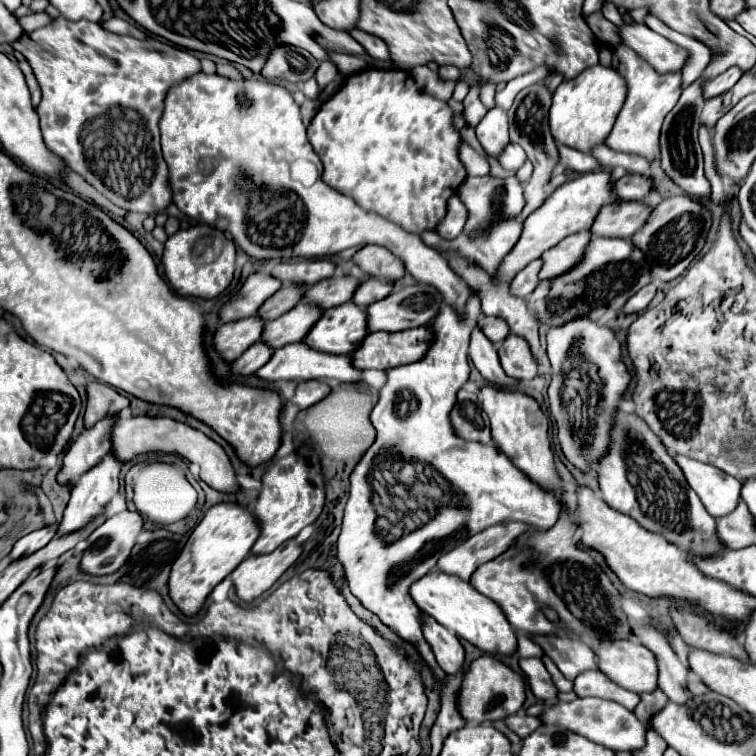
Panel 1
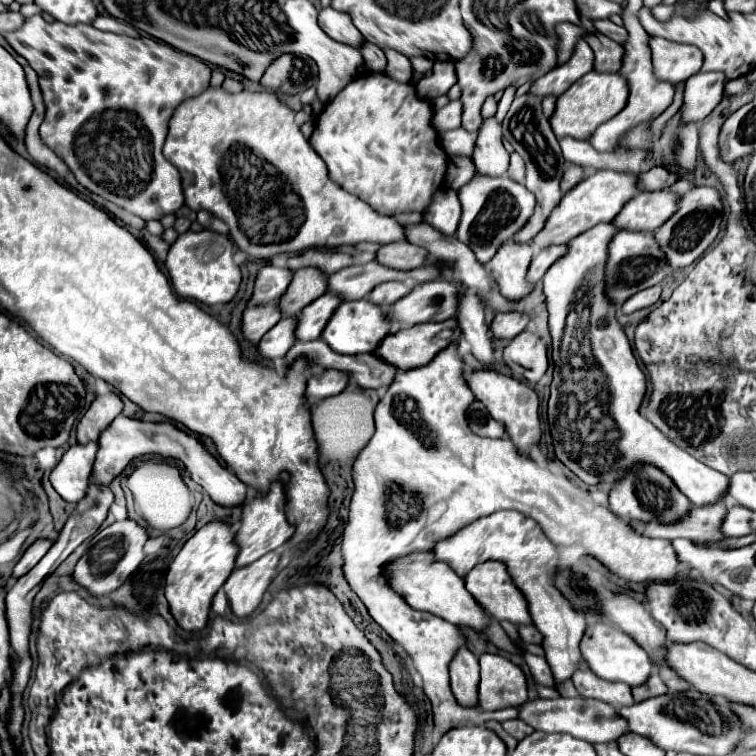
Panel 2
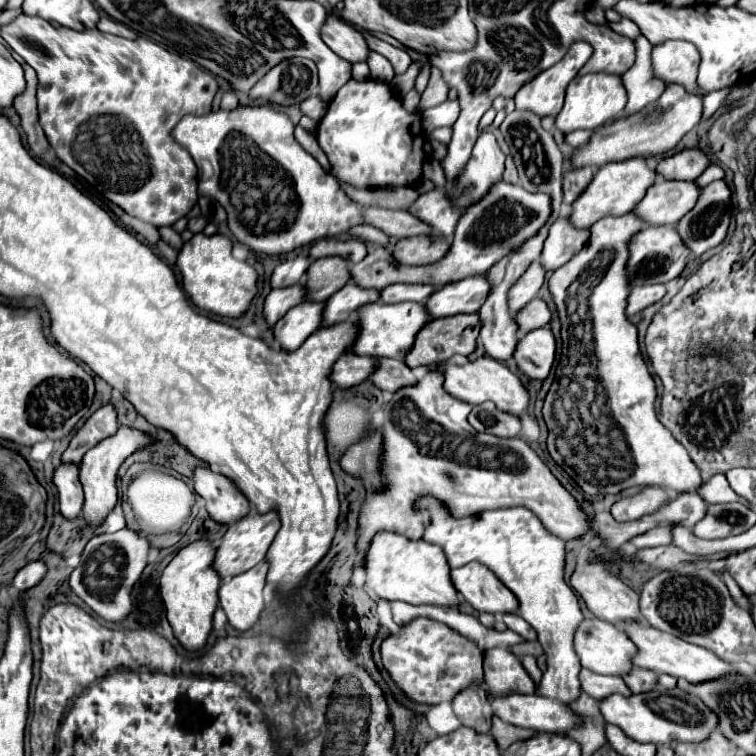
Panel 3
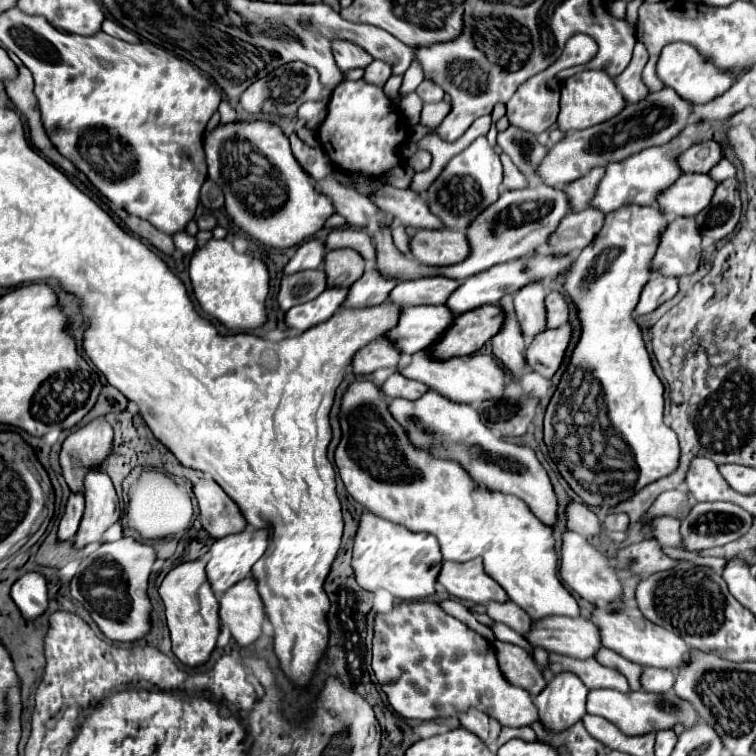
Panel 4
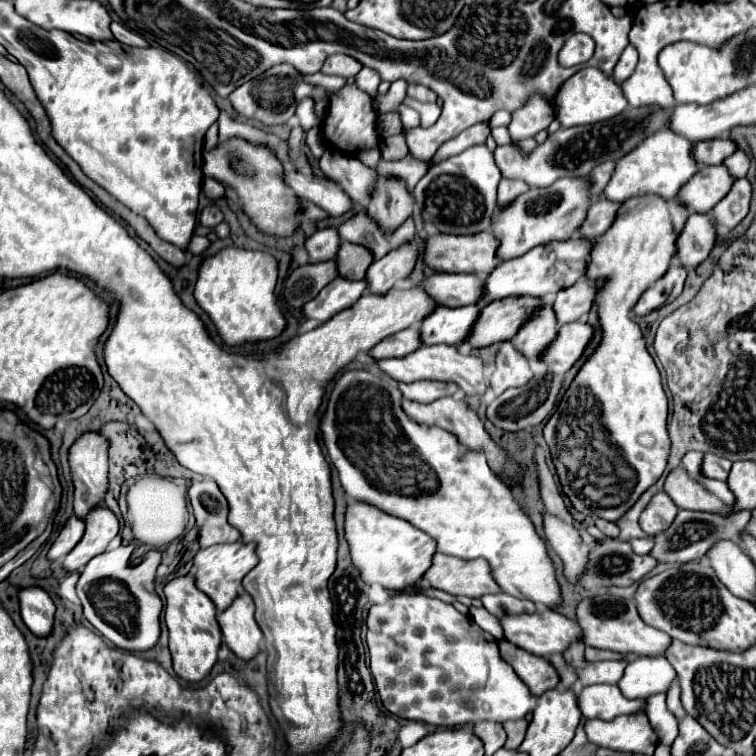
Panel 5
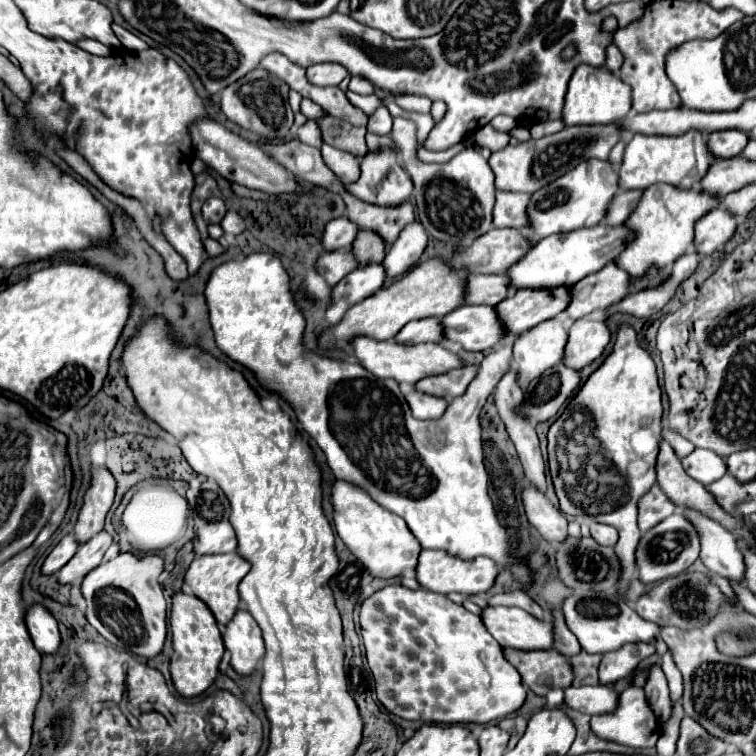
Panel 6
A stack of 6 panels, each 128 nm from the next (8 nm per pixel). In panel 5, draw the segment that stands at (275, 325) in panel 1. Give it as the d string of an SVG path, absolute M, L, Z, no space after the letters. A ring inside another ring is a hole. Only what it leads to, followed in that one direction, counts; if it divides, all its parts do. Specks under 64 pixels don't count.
M408 242L402 244L400 248L394 248L368 268L366 274L366 280L370 284L368 290L372 294L386 294L394 286L394 282L406 278L414 270L416 260L418 260L416 242Z

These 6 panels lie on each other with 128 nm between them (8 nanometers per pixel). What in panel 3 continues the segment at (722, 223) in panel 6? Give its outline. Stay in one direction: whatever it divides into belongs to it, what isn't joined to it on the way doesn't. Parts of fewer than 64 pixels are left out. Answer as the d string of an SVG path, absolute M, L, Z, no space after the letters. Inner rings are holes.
M646 226L642 232L638 232L632 238L630 248L630 260L628 260L628 276L632 286L642 284L666 284L682 274L690 260L690 252L680 240L680 234L676 232L676 226Z

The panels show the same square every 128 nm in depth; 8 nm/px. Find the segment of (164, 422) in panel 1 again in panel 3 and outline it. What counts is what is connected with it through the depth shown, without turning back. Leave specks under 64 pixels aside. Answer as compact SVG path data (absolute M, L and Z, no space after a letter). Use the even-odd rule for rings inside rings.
M120 426L118 432L114 436L110 436L108 440L102 440L100 444L96 444L92 450L86 452L82 464L80 464L80 482L84 486L84 520L88 526L96 528L100 526L106 516L114 510L116 502L118 502L118 490L116 490L116 472L120 468L120 464L126 460L126 456L130 456L132 452L136 452L138 448L144 448L150 442L150 438L134 428L128 426ZM210 468L194 470L194 490L204 498L210 518L218 524L232 524L250 514L250 502L222 474Z

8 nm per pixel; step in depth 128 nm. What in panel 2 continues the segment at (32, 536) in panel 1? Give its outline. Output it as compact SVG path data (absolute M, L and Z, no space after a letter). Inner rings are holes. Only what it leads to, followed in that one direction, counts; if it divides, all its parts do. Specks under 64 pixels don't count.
M38 540L38 542L34 542L34 544L24 552L24 556L20 558L20 562L14 566L12 578L20 578L20 576L28 574L28 570L32 570L32 568L42 560L42 556L48 552L50 546L52 546L50 540Z

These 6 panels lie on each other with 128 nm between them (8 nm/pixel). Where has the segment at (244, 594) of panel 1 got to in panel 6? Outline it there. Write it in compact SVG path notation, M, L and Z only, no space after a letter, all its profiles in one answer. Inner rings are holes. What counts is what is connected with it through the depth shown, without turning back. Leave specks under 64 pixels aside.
M238 610L224 628L224 644L230 652L230 666L240 676L250 676L264 656L264 640L256 620L248 610Z

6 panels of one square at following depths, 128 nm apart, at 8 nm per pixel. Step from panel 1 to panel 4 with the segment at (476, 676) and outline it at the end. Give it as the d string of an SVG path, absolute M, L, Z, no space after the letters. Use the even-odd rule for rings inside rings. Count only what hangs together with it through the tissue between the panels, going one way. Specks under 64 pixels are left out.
M496 642L494 648L496 648L498 664L500 664L504 676L512 684L528 690L532 696L536 696L544 690L544 686L546 686L544 674L536 666L534 658L524 648L506 644L506 642Z

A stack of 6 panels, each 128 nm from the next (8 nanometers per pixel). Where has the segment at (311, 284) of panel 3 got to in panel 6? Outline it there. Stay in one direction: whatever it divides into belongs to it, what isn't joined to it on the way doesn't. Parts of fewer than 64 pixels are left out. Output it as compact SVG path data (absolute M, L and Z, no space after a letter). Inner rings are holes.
M368 230L358 232L358 236L352 244L352 250L354 250L360 266L366 266L372 262L382 262L386 256L384 240L380 240L380 236L376 236L374 232L368 232ZM374 252L376 252L376 260L374 260Z

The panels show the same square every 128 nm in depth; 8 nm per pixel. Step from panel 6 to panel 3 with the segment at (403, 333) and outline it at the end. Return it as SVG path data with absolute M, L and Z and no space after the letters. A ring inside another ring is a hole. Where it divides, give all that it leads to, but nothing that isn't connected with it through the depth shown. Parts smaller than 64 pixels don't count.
M346 352L344 356L338 358L338 362L332 368L332 380L340 388L350 388L356 386L376 370L378 358L374 356L358 356L354 352Z

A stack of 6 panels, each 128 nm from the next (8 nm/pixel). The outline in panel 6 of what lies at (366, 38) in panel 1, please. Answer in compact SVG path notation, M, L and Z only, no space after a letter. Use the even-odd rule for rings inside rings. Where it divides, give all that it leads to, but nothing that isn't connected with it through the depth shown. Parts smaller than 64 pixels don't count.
M352 76L350 78L350 86L348 86L352 92L356 92L356 94L372 94L374 92L374 86L368 82L368 80L364 80L364 78L360 78L360 76Z

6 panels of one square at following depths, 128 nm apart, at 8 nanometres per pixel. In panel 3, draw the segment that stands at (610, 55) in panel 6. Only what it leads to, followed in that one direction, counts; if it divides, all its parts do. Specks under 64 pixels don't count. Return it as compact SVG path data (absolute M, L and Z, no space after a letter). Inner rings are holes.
M638 36L634 44L636 44L636 62L626 74L622 74L622 84L628 92L628 104L622 116L630 116L632 112L642 110L648 102L656 102L666 88L666 84L658 80L652 72L650 62L652 44L644 36Z

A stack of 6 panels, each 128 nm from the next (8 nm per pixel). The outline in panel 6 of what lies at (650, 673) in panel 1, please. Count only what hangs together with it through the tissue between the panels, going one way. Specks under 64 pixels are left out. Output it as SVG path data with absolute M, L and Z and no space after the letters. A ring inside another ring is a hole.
M488 606L480 618L502 648L548 650L554 646L552 622L540 622L522 608Z

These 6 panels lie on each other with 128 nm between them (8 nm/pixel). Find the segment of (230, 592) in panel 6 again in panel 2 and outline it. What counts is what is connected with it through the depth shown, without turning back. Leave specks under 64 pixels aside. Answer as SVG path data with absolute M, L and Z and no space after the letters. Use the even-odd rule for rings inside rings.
M274 482L266 496L256 496L256 500L248 508L242 508L242 524L234 536L234 542L238 546L236 568L248 566L250 562L264 556L266 552L280 548L286 540L290 540L290 536L294 534L292 530L294 526L288 524L284 514L284 488L278 482Z

